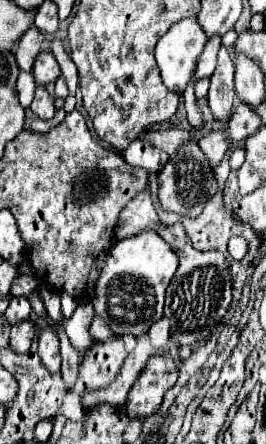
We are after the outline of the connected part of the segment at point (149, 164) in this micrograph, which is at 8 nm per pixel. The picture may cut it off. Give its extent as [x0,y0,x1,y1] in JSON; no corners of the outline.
[124,141,160,173]

